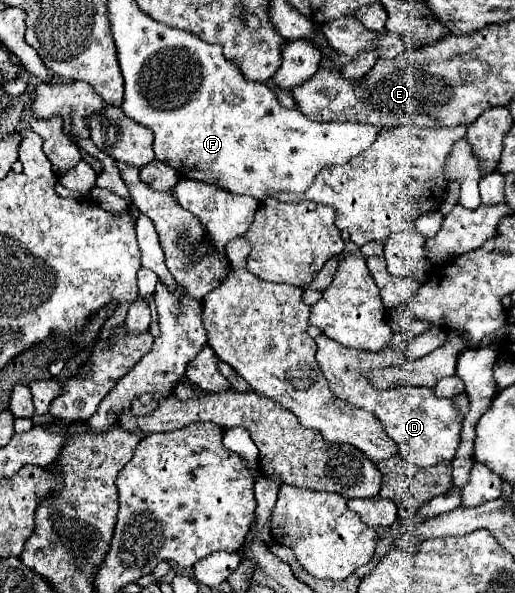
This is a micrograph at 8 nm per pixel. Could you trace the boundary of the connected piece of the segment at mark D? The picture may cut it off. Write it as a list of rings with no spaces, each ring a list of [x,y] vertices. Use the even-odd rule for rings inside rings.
[[[325,334],[315,338],[317,342],[317,362],[329,380],[331,392],[359,408],[365,408],[367,412],[373,412],[381,424],[387,436],[399,446],[399,456],[409,460],[411,464],[419,468],[431,468],[439,462],[449,462],[455,458],[455,452],[459,448],[459,432],[461,432],[461,416],[455,410],[451,400],[439,400],[435,398],[431,388],[421,386],[399,386],[389,390],[375,390],[369,386],[361,374],[373,368],[387,368],[387,366],[399,366],[405,362],[403,350],[381,350],[377,354],[363,352],[355,348],[343,348],[339,342],[327,338]]]

